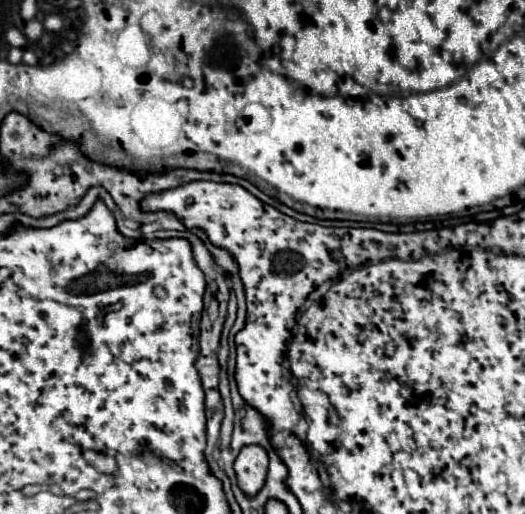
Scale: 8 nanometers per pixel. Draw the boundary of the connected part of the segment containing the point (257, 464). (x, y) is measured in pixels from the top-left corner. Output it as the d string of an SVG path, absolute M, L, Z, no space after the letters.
M245 446L233 468L237 474L237 486L241 488L241 492L249 498L253 498L265 482L265 474L267 474L267 452L261 446Z

